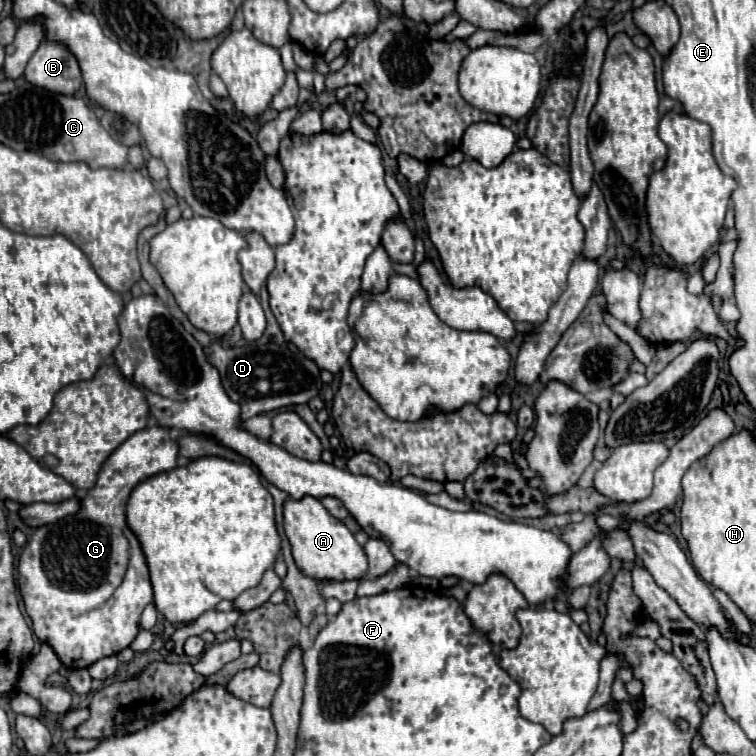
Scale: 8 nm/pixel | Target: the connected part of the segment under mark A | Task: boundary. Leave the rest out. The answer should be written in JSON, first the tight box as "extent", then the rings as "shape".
{"extent":[284,496,368,582],"shape":[[[304,496],[300,500],[288,498],[284,502],[284,532],[292,544],[292,554],[300,570],[322,582],[322,580],[354,580],[366,574],[368,558],[362,546],[354,540],[354,534],[314,496]]]}

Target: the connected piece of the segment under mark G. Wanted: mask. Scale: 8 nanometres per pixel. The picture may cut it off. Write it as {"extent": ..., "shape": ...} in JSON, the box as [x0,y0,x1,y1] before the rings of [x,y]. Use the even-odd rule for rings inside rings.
{"extent":[18,426,178,668],"shape":[[[150,426],[138,430],[104,462],[98,482],[88,490],[78,514],[40,526],[28,538],[18,564],[20,594],[34,634],[46,644],[50,642],[64,666],[88,668],[104,656],[122,652],[136,638],[140,614],[152,602],[152,586],[139,541],[130,529],[124,536],[126,502],[136,484],[172,470],[176,464],[178,442],[170,438],[168,428]],[[110,596],[112,600],[108,600]]]}

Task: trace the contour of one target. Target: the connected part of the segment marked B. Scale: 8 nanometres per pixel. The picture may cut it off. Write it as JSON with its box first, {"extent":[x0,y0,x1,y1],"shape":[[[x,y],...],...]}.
{"extent":[24,40,82,94],"shape":[[[44,40],[28,60],[24,78],[56,94],[76,94],[82,86],[82,74],[76,58],[64,44]]]}

